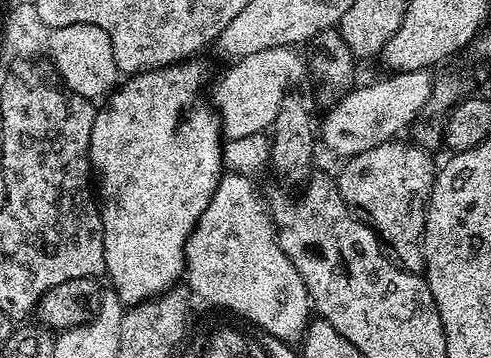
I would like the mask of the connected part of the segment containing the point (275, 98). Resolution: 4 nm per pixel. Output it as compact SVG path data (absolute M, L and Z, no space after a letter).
M284 45L255 51L241 61L232 62L229 70L217 85L215 108L221 119L221 132L228 140L241 139L245 135L265 133L279 115L281 101L290 87L297 87L307 77L307 61L296 48Z

